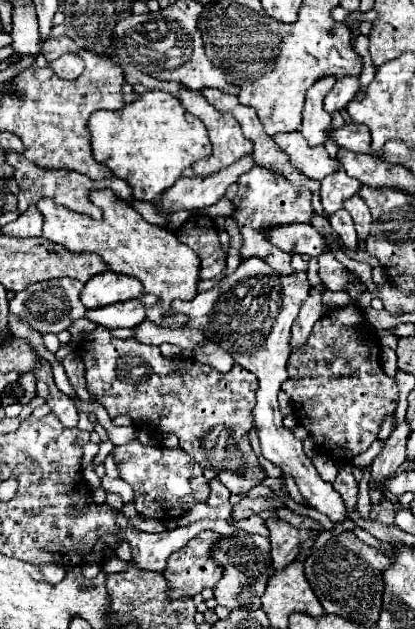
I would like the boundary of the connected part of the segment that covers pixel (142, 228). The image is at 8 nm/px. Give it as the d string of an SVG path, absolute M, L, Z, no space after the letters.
M110 189L94 191L90 193L90 199L102 209L102 221L94 221L88 215L56 205L50 199L38 201L38 209L44 215L44 237L64 245L74 253L96 253L112 271L140 279L144 293L158 297L158 305L146 311L146 319L160 327L184 327L188 317L182 313L172 315L170 303L174 299L192 301L198 295L200 257L190 247L180 243L172 231L146 223L138 211L134 211L128 203L116 199Z

